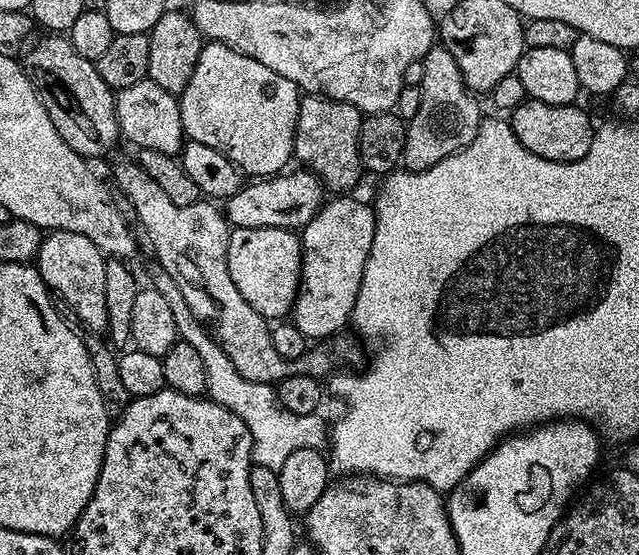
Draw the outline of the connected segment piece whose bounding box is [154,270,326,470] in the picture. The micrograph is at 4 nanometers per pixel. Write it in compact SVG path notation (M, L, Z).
M163 270L157 271L154 287L162 294L162 298L166 298L166 302L170 302L177 337L190 342L190 346L198 350L206 366L207 395L224 408L238 414L238 418L242 418L246 430L250 432L253 465L279 470L282 462L286 462L286 458L294 450L320 448L323 445L323 440L326 440L326 428L324 432L324 420L320 414L294 414L280 405L277 389L272 384L259 384L257 380L242 378L242 374L234 370L234 362L230 362L230 358L213 339L208 329L192 315L190 306L186 306L186 298L182 298L182 290L178 290L170 274Z

